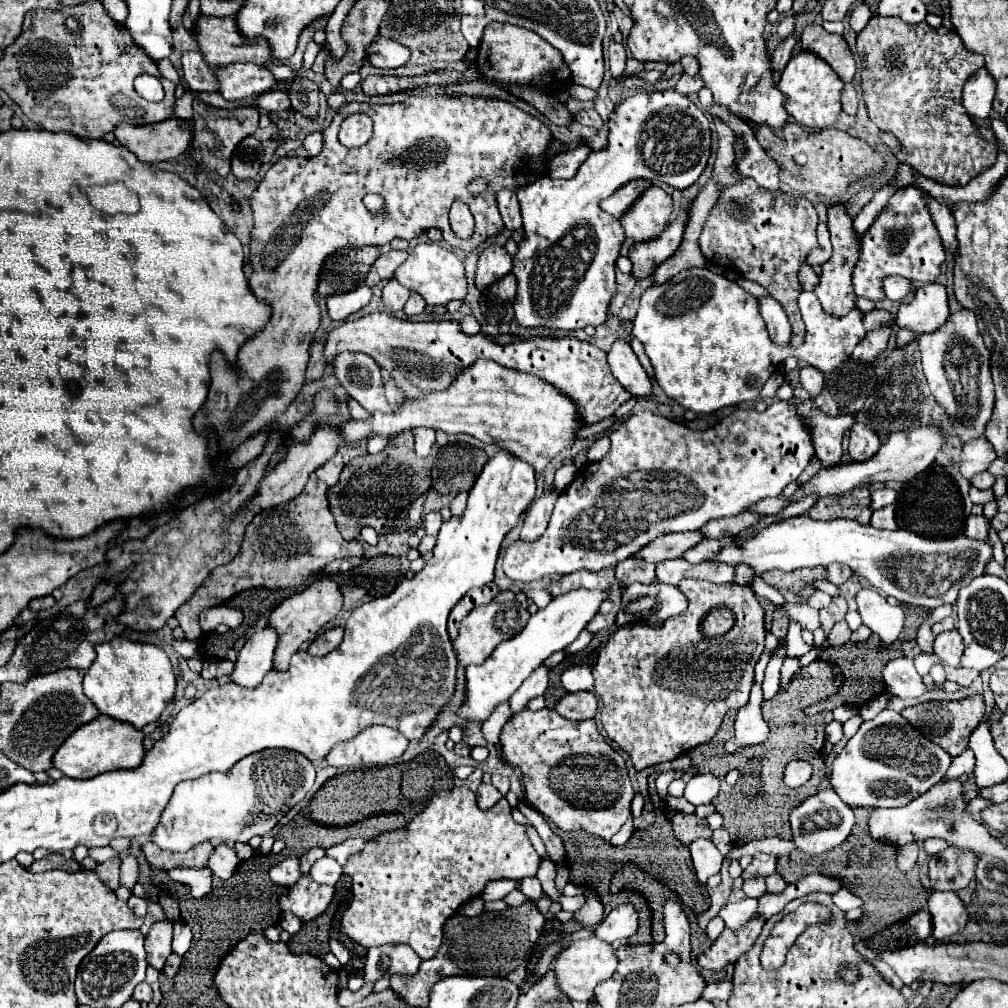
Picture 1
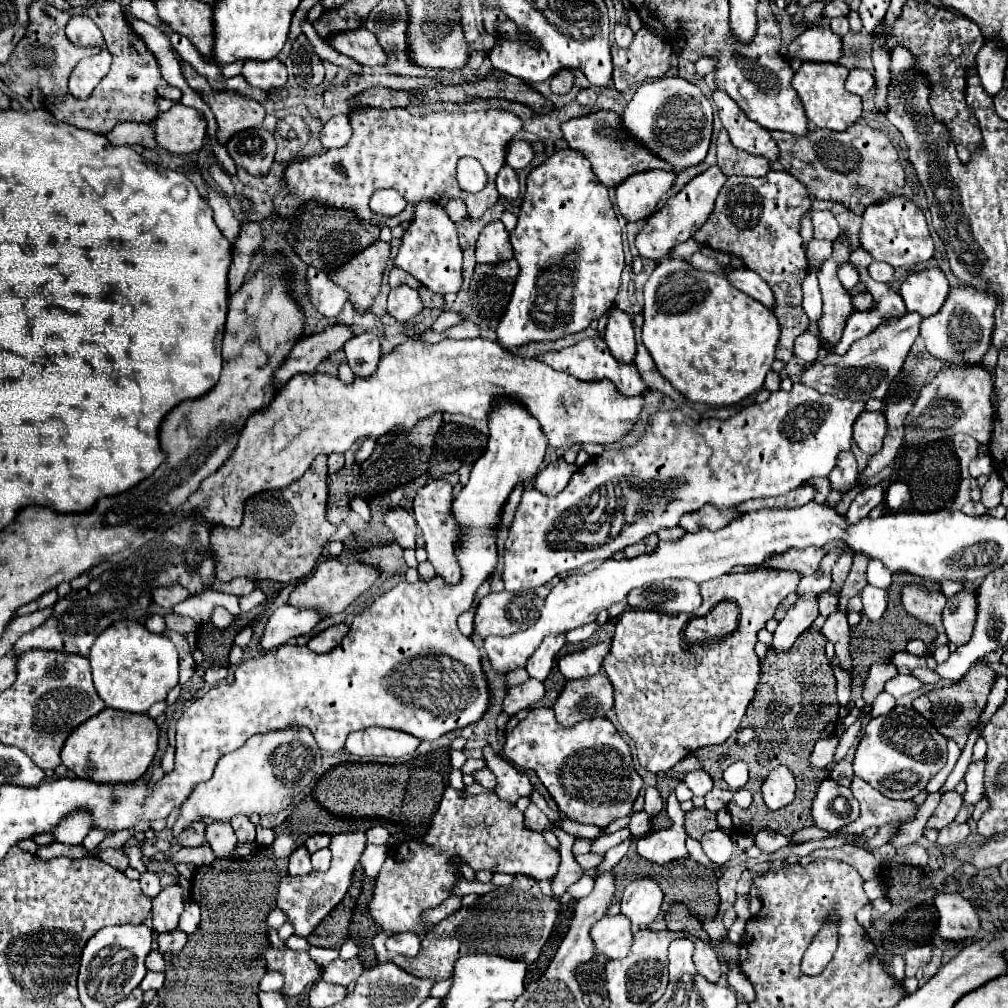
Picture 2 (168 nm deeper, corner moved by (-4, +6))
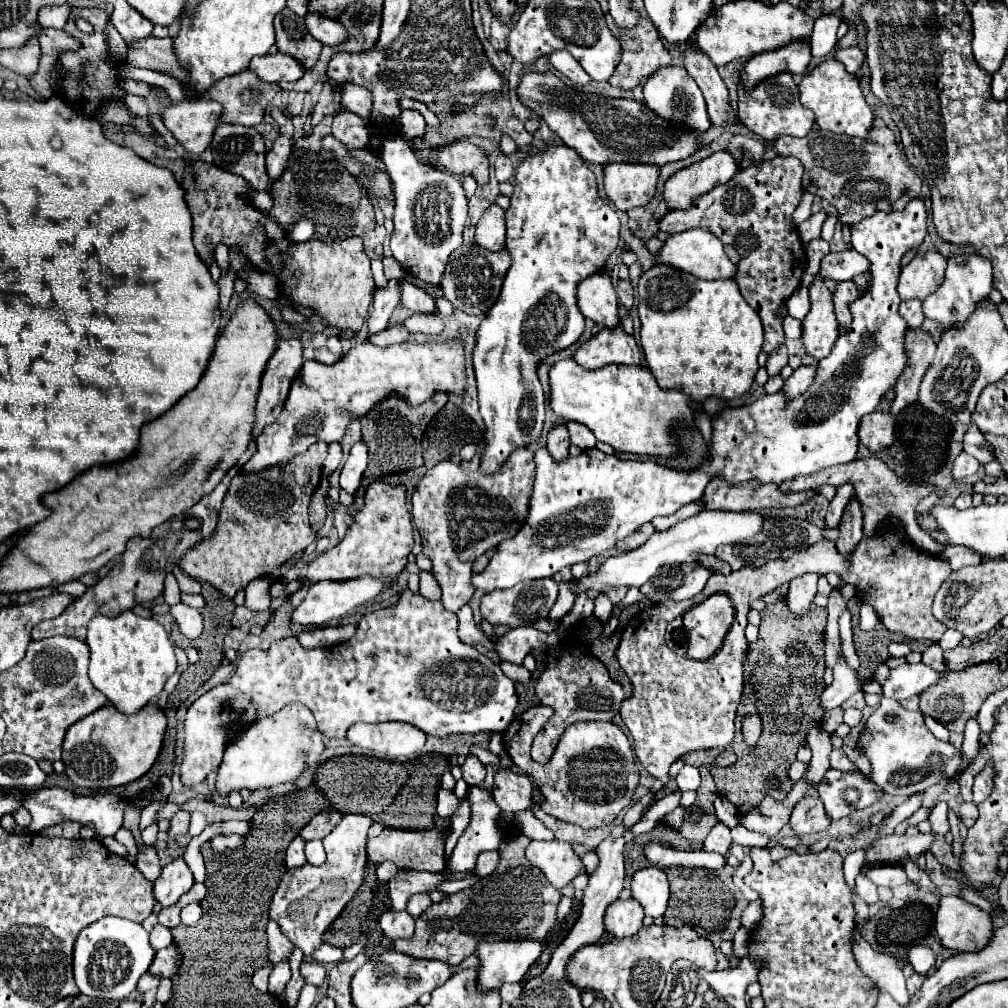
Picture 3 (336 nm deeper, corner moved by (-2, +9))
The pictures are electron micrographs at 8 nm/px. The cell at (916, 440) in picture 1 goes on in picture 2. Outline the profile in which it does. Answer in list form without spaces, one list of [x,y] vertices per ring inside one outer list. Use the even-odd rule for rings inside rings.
[[[945,364],[937,376],[923,386],[913,412],[905,420],[907,444],[935,442],[951,436],[953,432],[969,432],[979,444],[987,444],[993,432],[995,406],[991,402],[995,376],[983,364]]]

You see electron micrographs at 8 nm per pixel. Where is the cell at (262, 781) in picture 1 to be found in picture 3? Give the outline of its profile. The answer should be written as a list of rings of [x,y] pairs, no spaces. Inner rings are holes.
[[[299,703],[287,705],[279,713],[261,719],[249,729],[237,733],[235,741],[227,745],[223,763],[217,769],[217,793],[227,797],[231,791],[269,789],[279,783],[295,781],[309,765],[319,761],[323,749],[323,735],[319,733],[311,711]]]

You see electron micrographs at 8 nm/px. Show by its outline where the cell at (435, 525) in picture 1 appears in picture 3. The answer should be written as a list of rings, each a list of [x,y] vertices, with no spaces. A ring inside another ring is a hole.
[[[529,447],[515,449],[507,463],[495,475],[481,475],[479,471],[463,471],[459,461],[439,461],[417,485],[411,503],[411,517],[421,535],[423,553],[433,563],[433,575],[443,591],[443,605],[457,613],[475,593],[471,585],[473,561],[495,549],[501,541],[511,539],[525,521],[527,501],[533,489],[535,461]]]

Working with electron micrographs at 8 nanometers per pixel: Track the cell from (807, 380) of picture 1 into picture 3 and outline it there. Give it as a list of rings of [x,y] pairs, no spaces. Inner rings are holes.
[[[787,315],[785,321],[783,321],[783,327],[785,327],[785,337],[787,339],[793,339],[793,341],[801,339],[801,321]]]

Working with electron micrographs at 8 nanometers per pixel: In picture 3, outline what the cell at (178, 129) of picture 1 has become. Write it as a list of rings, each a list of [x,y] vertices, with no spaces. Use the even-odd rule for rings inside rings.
[[[195,99],[173,103],[163,115],[165,127],[183,145],[185,151],[201,155],[213,139],[213,131],[223,107],[211,99]]]

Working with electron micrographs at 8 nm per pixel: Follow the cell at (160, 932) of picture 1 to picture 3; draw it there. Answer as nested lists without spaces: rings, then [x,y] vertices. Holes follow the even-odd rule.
[[[183,857],[175,859],[167,867],[163,867],[161,877],[153,885],[153,895],[155,901],[161,907],[171,907],[173,903],[179,901],[181,895],[185,895],[193,885],[193,875],[189,867],[185,865]]]

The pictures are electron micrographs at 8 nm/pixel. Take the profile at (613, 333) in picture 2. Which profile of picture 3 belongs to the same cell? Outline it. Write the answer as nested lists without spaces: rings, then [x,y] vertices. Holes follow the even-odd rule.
[[[605,271],[595,273],[579,283],[577,303],[587,319],[593,319],[607,329],[621,325],[617,293]]]

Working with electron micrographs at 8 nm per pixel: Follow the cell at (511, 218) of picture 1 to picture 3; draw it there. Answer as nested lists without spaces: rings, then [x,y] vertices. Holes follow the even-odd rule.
[[[503,153],[497,155],[497,159],[495,159],[495,163],[493,163],[493,169],[495,169],[495,177],[497,177],[499,183],[509,181],[509,179],[513,177],[513,173],[515,173],[515,171],[513,171],[513,165],[511,165],[511,161],[509,161],[509,157],[503,155]]]

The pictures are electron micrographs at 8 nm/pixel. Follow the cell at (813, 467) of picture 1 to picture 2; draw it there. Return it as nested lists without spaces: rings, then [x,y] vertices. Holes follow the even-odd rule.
[[[819,478],[819,480],[809,480],[811,484],[817,484],[817,496],[815,496],[815,502],[819,504],[825,504],[831,488],[829,488],[829,480],[827,478]]]

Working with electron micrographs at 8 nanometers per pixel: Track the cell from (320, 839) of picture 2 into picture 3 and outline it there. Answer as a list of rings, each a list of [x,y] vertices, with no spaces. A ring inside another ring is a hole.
[[[323,811],[323,813],[319,813],[319,815],[315,815],[303,829],[301,829],[301,837],[305,839],[305,841],[311,841],[311,839],[325,839],[329,833],[331,833],[331,829],[339,823],[339,819],[341,819],[343,815],[341,813],[337,813],[337,811]]]

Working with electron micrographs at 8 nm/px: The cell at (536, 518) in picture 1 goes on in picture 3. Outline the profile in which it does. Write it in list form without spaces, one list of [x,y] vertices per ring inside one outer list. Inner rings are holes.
[[[565,425],[555,427],[549,435],[547,435],[547,449],[551,453],[553,459],[563,461],[569,457],[569,431]]]

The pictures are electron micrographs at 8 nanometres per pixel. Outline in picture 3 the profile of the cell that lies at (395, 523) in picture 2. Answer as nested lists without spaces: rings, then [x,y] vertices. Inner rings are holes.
[[[373,481],[365,493],[365,507],[353,517],[353,525],[347,529],[347,535],[345,539],[333,547],[333,549],[327,549],[323,555],[319,555],[315,561],[309,563],[307,567],[307,573],[305,573],[305,581],[301,585],[299,591],[295,591],[291,595],[291,605],[297,607],[307,589],[319,581],[349,581],[349,579],[355,579],[355,577],[363,577],[363,575],[371,575],[371,577],[391,577],[391,575],[397,575],[405,569],[405,563],[407,563],[407,555],[411,553],[413,549],[413,525],[411,525],[411,515],[409,515],[409,509],[407,509],[407,501],[405,501],[405,487],[403,485],[387,485],[383,481]]]

